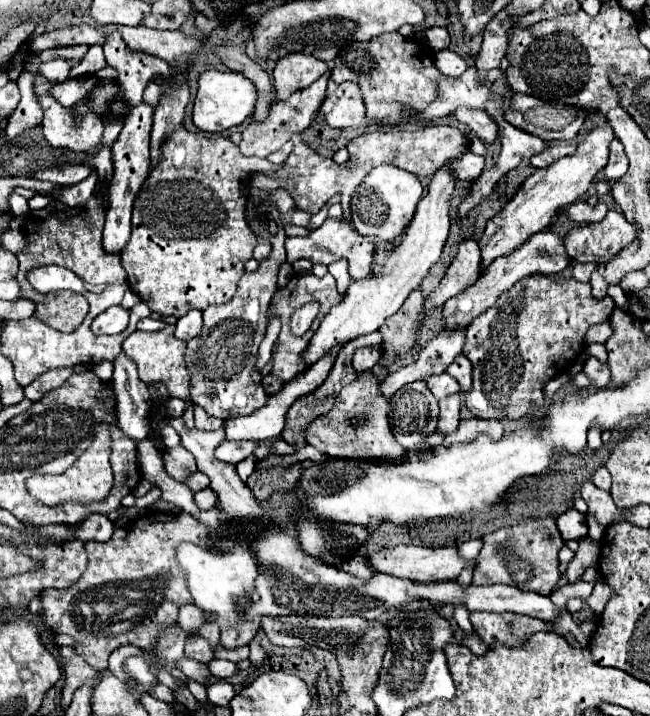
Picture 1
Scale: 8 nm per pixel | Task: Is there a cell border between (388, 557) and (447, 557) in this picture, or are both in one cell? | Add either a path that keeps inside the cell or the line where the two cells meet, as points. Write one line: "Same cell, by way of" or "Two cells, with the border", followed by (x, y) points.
Same cell, by way of (418, 565)

